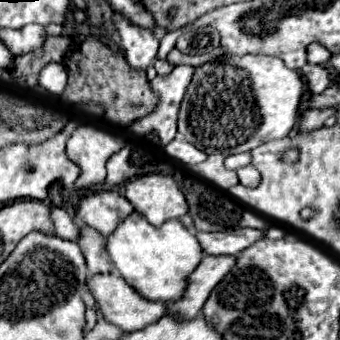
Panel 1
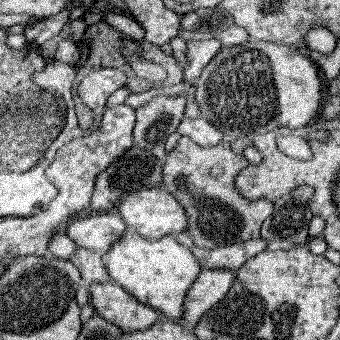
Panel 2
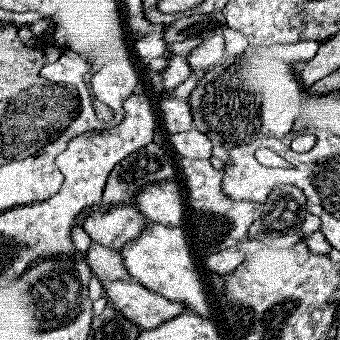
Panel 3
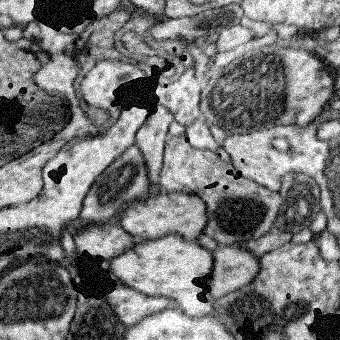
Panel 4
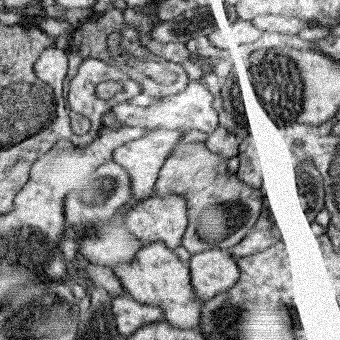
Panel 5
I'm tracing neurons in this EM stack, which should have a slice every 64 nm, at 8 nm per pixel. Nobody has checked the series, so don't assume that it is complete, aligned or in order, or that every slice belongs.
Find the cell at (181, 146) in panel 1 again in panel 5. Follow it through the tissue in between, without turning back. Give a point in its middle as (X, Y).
(220, 140)

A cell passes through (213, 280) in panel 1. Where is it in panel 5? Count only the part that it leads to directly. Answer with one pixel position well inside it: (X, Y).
(213, 271)

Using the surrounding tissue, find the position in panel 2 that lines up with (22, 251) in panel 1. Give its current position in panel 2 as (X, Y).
(9, 265)

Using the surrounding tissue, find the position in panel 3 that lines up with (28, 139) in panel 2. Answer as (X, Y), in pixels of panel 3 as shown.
(38, 129)

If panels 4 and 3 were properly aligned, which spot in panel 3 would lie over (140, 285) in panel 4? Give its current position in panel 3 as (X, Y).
(158, 284)

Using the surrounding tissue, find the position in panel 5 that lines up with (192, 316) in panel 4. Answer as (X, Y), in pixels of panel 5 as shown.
(171, 328)

